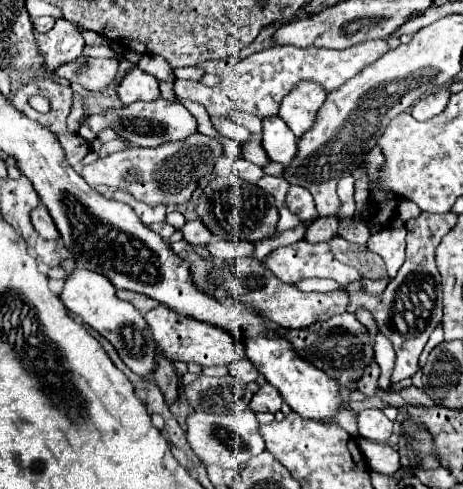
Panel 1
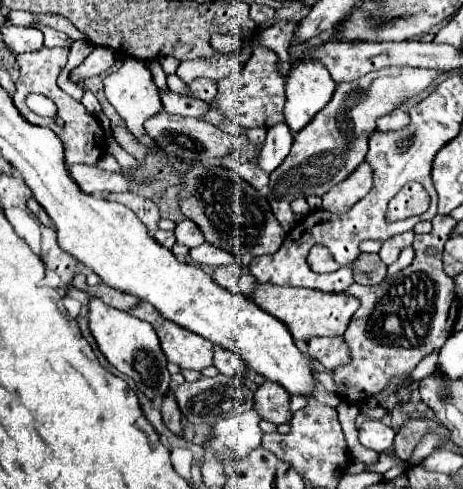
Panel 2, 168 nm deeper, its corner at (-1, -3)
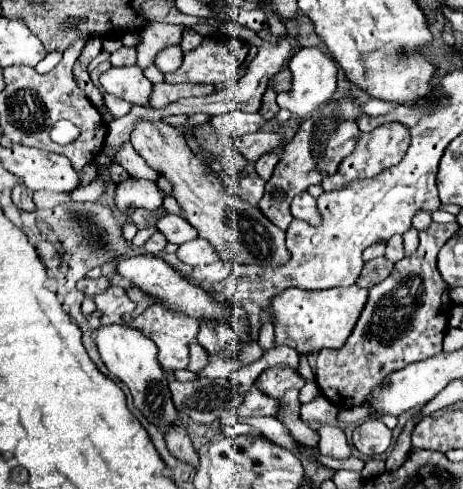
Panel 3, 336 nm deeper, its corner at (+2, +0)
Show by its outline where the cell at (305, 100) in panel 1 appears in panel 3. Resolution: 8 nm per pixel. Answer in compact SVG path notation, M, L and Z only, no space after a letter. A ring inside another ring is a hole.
M303 47L299 49L291 63L291 79L293 79L293 87L289 93L279 93L277 95L277 103L281 109L289 109L295 115L307 115L311 111L315 111L321 103L329 101L331 95L335 93L337 87L337 65L331 57L327 57L319 47Z

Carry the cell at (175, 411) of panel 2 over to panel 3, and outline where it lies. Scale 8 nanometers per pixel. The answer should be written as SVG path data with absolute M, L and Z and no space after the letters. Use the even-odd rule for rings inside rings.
M183 425L171 429L171 431L165 435L165 443L167 443L169 453L171 453L175 459L179 459L179 461L183 461L183 463L187 463L187 465L191 465L191 467L197 467L197 463L199 463L197 451L193 449L191 439L189 439L189 435L187 435L187 431L185 431Z

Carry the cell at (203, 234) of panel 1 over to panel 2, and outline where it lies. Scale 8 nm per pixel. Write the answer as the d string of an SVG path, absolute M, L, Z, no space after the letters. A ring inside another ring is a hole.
M192 220L178 222L174 234L176 234L176 242L178 244L184 244L188 248L196 248L198 244L204 244L206 242L204 236L202 236L202 232L200 232L200 228Z

